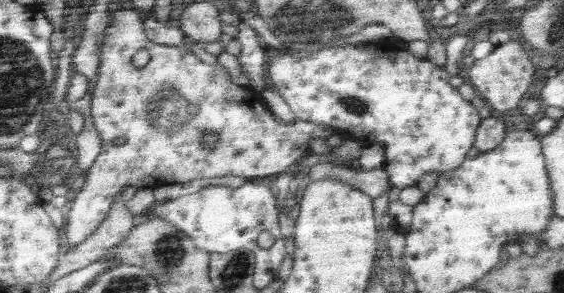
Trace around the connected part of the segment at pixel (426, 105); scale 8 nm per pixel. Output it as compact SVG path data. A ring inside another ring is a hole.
M394 38L370 44L347 45L347 47L339 47L337 49L323 48L321 51L309 56L303 56L298 52L291 54L283 51L270 51L265 70L266 77L271 83L272 89L279 93L285 100L285 103L289 105L291 111L295 114L296 119L318 123L323 127L332 127L336 129L336 134L339 134L342 138L359 141L364 147L373 144L382 145L387 154L387 160L384 162L383 169L388 173L390 183L393 183L395 187L401 190L405 189L405 187L417 186L421 176L427 175L427 173L441 174L458 169L466 160L466 154L474 146L475 134L481 123L477 109L475 109L469 101L465 101L465 99L459 95L459 91L449 84L450 75L445 69L441 66L433 65L427 58L415 57L415 55L409 51L407 43L397 41L397 39Z

